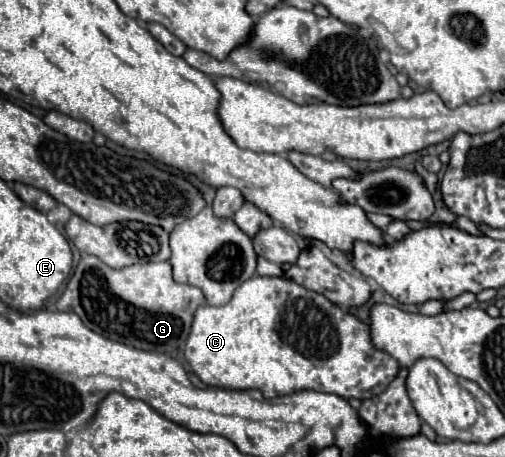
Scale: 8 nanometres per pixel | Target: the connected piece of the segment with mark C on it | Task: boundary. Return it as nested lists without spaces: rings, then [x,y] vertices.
[[[252,276],[240,284],[232,300],[224,306],[202,304],[192,320],[192,330],[186,340],[184,356],[194,374],[208,386],[224,390],[256,388],[264,398],[294,394],[298,390],[316,390],[338,394],[342,398],[372,398],[388,388],[396,378],[400,364],[386,352],[372,346],[368,326],[356,316],[344,312],[318,292],[306,290],[288,278]]]

